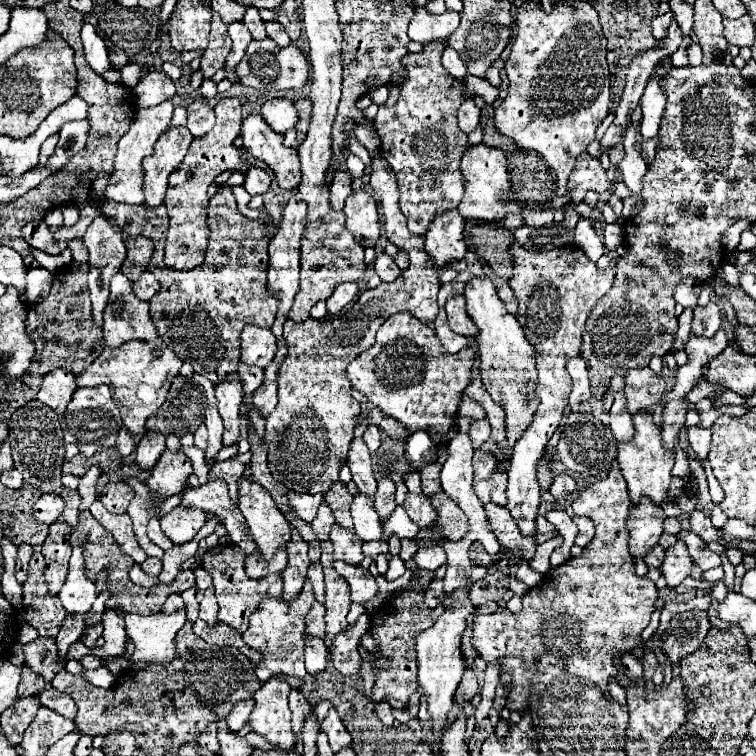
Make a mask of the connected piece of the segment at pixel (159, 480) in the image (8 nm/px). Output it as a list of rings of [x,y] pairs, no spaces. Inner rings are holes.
[[[164,450],[156,466],[152,468],[152,476],[146,480],[146,484],[160,496],[170,498],[174,494],[180,494],[186,488],[186,480],[192,474],[192,462],[190,458],[180,450]]]

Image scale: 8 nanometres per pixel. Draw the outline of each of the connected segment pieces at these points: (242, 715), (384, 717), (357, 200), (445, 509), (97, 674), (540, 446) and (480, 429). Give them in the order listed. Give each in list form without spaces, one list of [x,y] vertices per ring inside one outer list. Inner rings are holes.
[[[240,700],[240,702],[236,702],[236,706],[232,708],[232,712],[226,718],[228,728],[232,732],[238,732],[248,722],[248,716],[250,716],[252,708],[254,708],[254,700]]]
[[[384,702],[374,704],[374,714],[380,718],[380,722],[382,722],[382,724],[392,726],[394,716],[392,716],[392,706],[390,706],[390,704],[384,704]]]
[[[352,192],[344,206],[346,228],[354,234],[354,238],[364,246],[376,246],[380,238],[380,218],[376,200],[366,192]]]
[[[442,490],[432,496],[432,506],[438,510],[436,526],[442,528],[442,536],[446,540],[458,542],[466,534],[466,528],[468,528],[468,518],[460,510],[460,506],[452,502],[450,496],[446,496]]]
[[[102,666],[100,670],[84,670],[84,678],[88,678],[88,682],[100,688],[110,688],[114,684],[114,676],[106,666]]]
[[[518,240],[510,246],[510,256],[514,262],[514,274],[508,280],[510,288],[518,298],[516,318],[524,328],[524,334],[532,348],[536,350],[536,370],[538,370],[538,388],[536,396],[540,398],[540,406],[534,414],[530,428],[522,434],[522,438],[514,446],[514,454],[508,470],[508,504],[512,518],[522,536],[536,534],[536,514],[540,504],[540,486],[536,482],[536,464],[544,454],[548,440],[558,428],[564,408],[568,404],[572,380],[566,372],[566,362],[574,356],[580,356],[582,332],[590,310],[596,302],[612,288],[614,272],[610,268],[598,270],[598,266],[578,248],[564,246],[548,252],[526,250]]]
[[[482,418],[482,420],[472,422],[470,430],[468,430],[468,436],[472,440],[472,446],[480,448],[488,440],[488,436],[490,436],[490,424],[488,424],[488,420]]]

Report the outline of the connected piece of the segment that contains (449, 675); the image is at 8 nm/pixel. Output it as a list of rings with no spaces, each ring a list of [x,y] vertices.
[[[466,580],[462,586],[458,586],[452,594],[448,594],[448,598],[452,600],[450,608],[444,606],[442,616],[434,622],[434,626],[430,626],[428,630],[420,632],[416,636],[416,650],[418,650],[418,682],[420,682],[420,692],[424,696],[428,696],[428,712],[432,714],[432,732],[434,734],[442,734],[444,726],[446,726],[446,714],[454,704],[454,692],[464,676],[464,654],[460,648],[460,640],[462,640],[462,632],[466,628],[466,616],[472,614],[474,604],[468,596],[470,588],[472,588],[472,580]]]

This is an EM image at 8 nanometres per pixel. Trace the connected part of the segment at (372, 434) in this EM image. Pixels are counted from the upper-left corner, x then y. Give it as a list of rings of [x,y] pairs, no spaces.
[[[370,424],[370,426],[366,428],[366,432],[364,432],[364,442],[368,444],[370,452],[376,452],[376,450],[378,450],[378,446],[380,446],[380,442],[382,442],[382,434],[380,434],[378,426]]]

